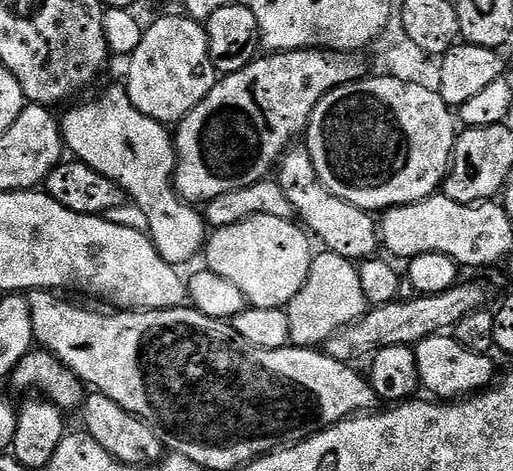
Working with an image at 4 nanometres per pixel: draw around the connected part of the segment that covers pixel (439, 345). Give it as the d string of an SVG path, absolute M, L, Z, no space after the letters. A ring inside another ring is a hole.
M444 332L434 334L425 340L415 343L414 347L415 359L417 360L417 372L419 373L419 384L424 391L428 390L428 395L434 396L439 400L462 400L468 396L474 396L484 388L490 387L496 381L494 357L491 354L482 354L481 352L473 352L469 348L465 348L465 344L461 344L450 333Z

